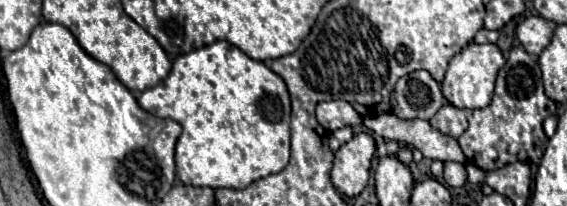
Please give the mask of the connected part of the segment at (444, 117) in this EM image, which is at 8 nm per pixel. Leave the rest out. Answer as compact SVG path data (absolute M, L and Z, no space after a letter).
M444 105L430 119L430 125L436 127L438 131L442 131L442 133L448 133L452 137L460 137L466 131L466 127L468 127L468 119L466 119L462 109L454 107L454 105Z

